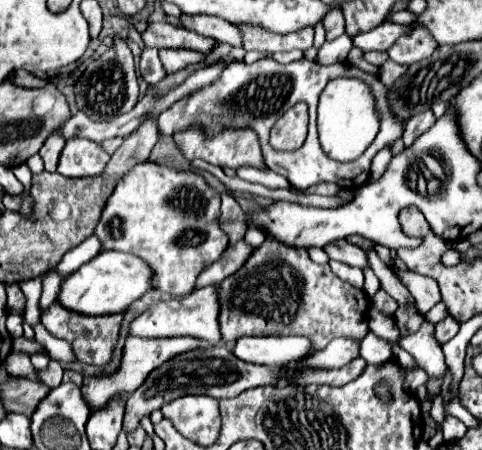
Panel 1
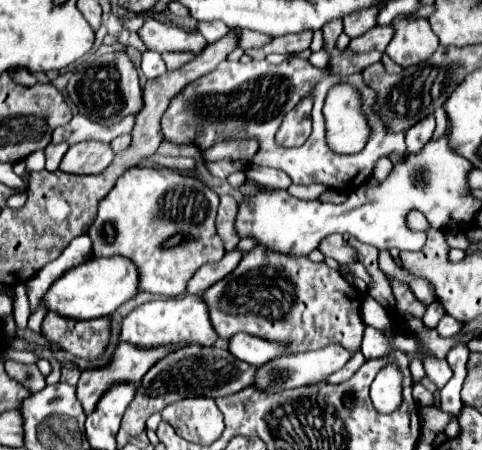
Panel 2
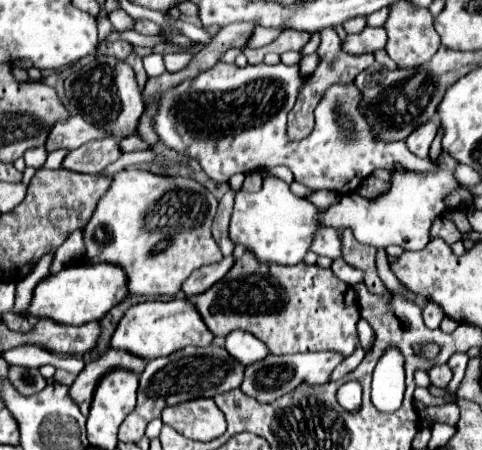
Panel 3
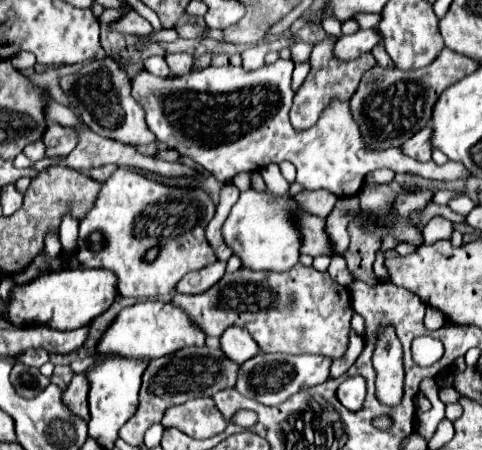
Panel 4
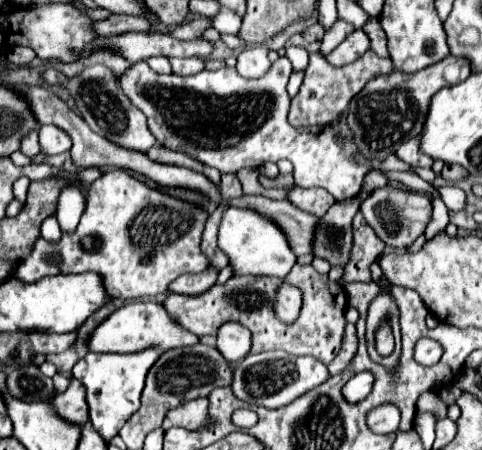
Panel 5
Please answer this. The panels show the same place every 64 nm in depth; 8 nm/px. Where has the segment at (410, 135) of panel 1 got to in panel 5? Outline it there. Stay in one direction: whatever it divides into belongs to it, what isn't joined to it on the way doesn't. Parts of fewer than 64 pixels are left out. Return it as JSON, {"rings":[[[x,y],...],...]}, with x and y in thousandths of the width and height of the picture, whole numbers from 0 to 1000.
{"rings":[[[871,302],[855,307],[855,311],[842,311],[826,333],[822,333],[822,347],[834,351],[838,360],[855,364],[855,369],[896,369],[896,351],[892,347],[880,347],[871,338]]]}

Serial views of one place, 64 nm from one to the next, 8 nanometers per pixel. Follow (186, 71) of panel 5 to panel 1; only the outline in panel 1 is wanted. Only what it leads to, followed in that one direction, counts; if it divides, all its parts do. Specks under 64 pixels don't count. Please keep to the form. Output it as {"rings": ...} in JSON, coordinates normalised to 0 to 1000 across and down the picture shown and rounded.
{"rings":[[[336,107],[332,111],[332,133],[340,142],[344,164],[369,160],[394,142],[415,142],[415,138],[423,138],[423,129],[427,129],[423,120],[398,116],[390,107]]]}

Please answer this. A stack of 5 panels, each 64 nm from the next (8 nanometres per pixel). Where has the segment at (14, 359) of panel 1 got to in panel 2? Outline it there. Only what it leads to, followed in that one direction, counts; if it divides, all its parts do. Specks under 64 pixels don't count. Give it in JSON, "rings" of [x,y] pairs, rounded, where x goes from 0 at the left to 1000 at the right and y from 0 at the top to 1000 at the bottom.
{"rings":[[[12,800],[8,813],[12,813],[12,827],[17,827],[21,840],[37,844],[54,862],[62,862],[66,871],[83,871],[95,858],[91,836],[75,818],[75,809],[41,809],[41,804],[29,804],[29,800]]]}

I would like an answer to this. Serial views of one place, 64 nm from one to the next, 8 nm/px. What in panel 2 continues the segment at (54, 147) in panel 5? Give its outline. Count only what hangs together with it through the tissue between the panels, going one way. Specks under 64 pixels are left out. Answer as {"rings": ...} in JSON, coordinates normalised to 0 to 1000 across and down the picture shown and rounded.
{"rings":[[[158,253],[137,280],[124,280],[108,298],[108,316],[141,316],[141,320],[162,320],[174,311],[203,311],[203,316],[228,316],[249,298],[270,298],[278,284],[282,258],[261,258],[245,276],[232,280],[212,280],[191,267],[183,267],[170,253]]]}

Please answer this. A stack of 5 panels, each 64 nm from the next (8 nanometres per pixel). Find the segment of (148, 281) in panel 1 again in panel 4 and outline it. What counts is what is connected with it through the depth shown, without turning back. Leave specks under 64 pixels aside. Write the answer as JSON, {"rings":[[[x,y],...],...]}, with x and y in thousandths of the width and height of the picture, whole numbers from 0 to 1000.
{"rings":[[[133,596],[133,600],[108,604],[108,609],[83,613],[62,631],[33,636],[21,658],[12,707],[29,724],[87,724],[91,720],[91,724],[104,724],[116,733],[154,733],[154,729],[183,724],[199,702],[220,693],[241,662],[245,662],[245,649],[241,649],[241,609],[237,604],[224,604],[216,596]]]}

